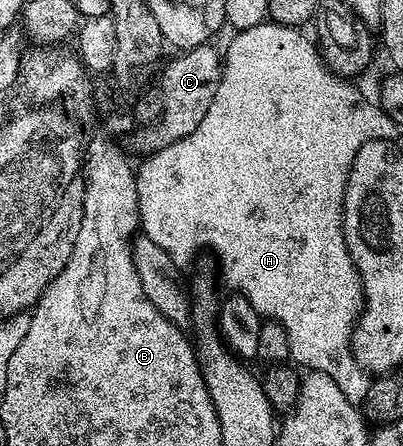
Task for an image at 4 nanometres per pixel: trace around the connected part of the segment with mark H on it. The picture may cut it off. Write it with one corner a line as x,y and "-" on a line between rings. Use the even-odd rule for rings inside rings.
266,22
264,24
256,24
250,28
242,28
236,33
237,37
230,42
229,49
224,49
221,81
215,90
215,98
211,98
211,107
208,108
206,116
203,117
203,122
199,122
199,126
195,126
195,130
191,130
191,134
187,134
187,138
179,138
179,142
175,142
163,150
154,152
151,156
144,157
144,159
140,161
141,168
139,164
139,167
136,169
137,194
141,198
141,222
139,228
144,236
155,242
160,249
165,250
178,266
184,266
184,264
191,263
193,255
195,255
200,248
210,248
210,250
217,255
218,262
221,263
221,276
225,279
225,284
229,287
229,290
232,290
236,293
236,295
247,298
247,302
251,302
251,306
255,308
262,318
265,320
273,320
276,324
281,324
283,326
283,330
287,330
289,360
292,361
294,365
302,366
301,364
306,364
306,369
316,370
323,374
327,374
327,378
331,378
331,382
335,382
335,386
339,386
339,390
343,390
343,394
347,397
347,402
351,402
352,404
359,406
367,398
367,390
371,383
370,373
361,368
357,359
354,358
352,345
353,327
357,324
357,320
361,316
361,309
365,306
365,291
361,285
361,279
357,273
355,262
347,250
345,231
343,230
343,218
345,217
345,191
347,190
347,178
349,177
351,166
355,162
355,154
359,154
359,150
364,144
371,142
369,138
369,106
372,104
373,100
371,99
368,104
365,104
365,101
370,97
366,95
364,91
360,92
360,90
353,85
356,83
350,82
344,76
336,76
334,72
326,66
325,60
320,56
316,43
314,43
310,37
308,40
308,38
301,32
304,31
302,31
300,27
288,28
286,24

